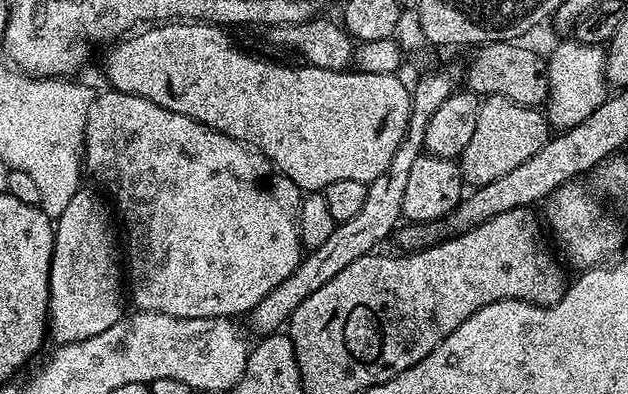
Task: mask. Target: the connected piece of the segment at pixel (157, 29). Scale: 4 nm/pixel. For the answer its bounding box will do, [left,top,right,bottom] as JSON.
[105,23,411,192]

